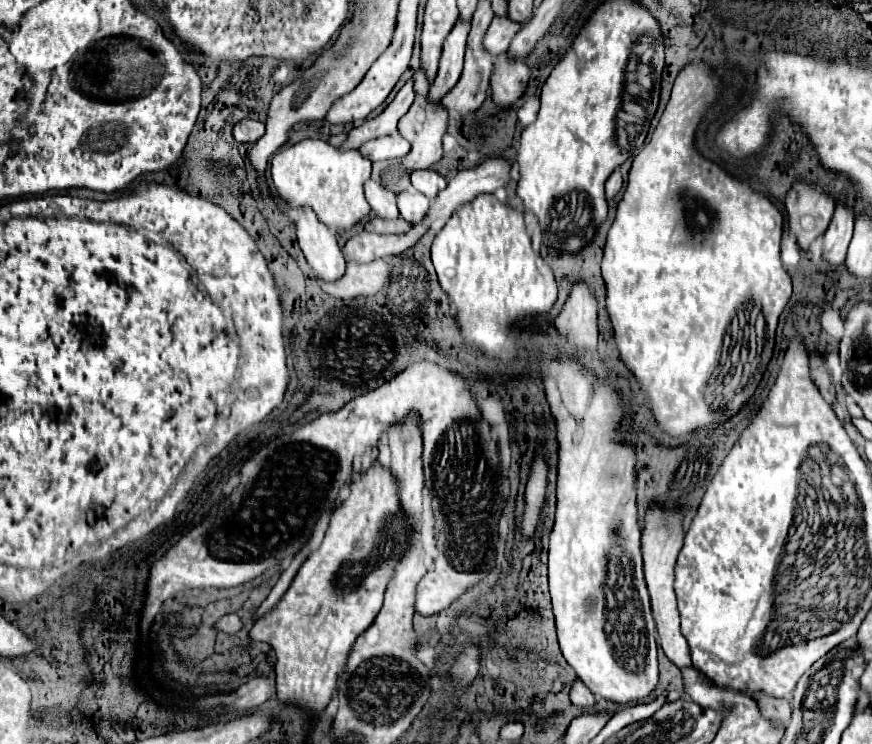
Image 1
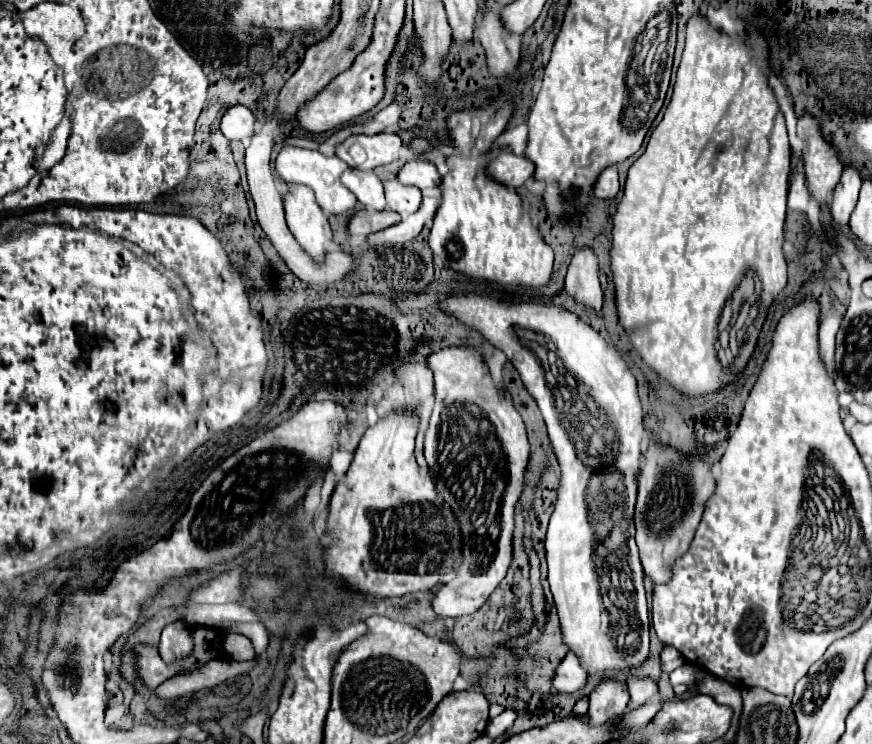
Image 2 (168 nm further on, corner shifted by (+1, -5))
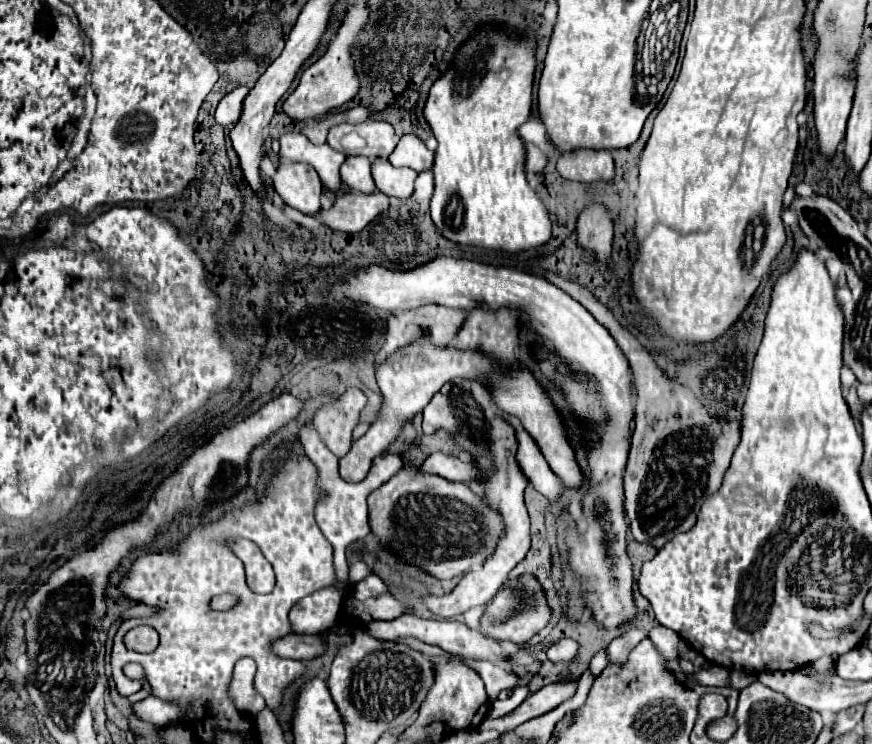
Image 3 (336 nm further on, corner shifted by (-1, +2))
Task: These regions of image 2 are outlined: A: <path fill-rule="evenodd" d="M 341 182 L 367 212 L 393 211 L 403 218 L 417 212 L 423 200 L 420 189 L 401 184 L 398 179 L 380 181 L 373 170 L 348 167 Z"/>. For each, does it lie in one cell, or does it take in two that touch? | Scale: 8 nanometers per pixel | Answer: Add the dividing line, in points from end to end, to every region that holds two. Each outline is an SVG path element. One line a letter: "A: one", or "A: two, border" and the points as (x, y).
A: two, border (383, 181), (385, 201), (389, 210)

